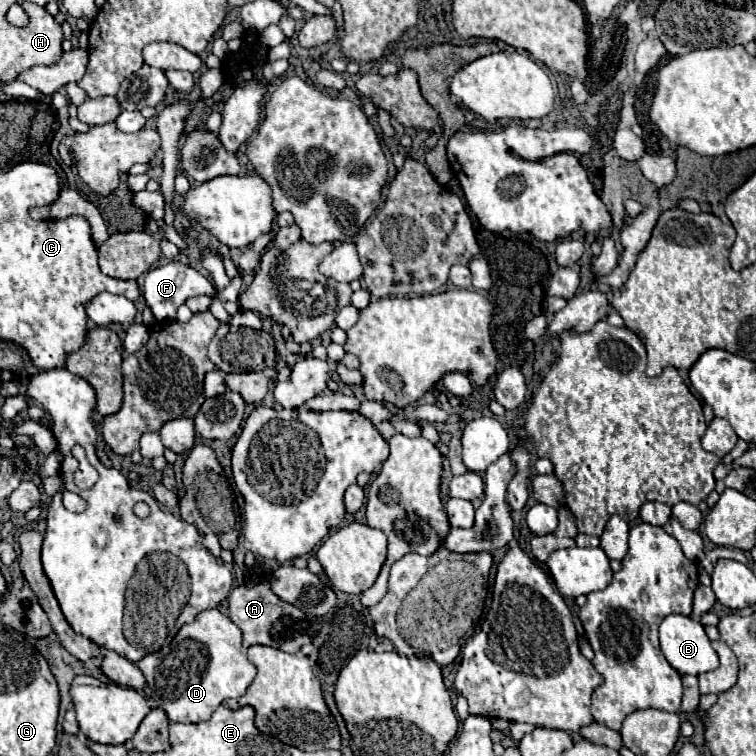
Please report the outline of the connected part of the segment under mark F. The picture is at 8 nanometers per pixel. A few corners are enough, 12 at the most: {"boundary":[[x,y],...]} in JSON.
{"boundary":[[193,266],[151,268],[143,296],[153,316],[175,320],[191,296],[217,296]]}

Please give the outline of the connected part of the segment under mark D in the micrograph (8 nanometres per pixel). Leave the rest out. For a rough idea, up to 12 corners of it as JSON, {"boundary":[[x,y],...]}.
{"boundary":[[217,608],[137,662],[171,722],[203,722],[257,668]]}

